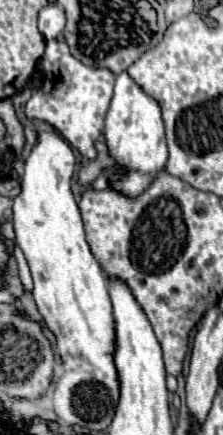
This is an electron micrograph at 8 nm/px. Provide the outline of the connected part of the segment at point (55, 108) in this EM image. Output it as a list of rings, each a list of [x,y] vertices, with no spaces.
[[[65,39],[47,41],[47,49],[39,67],[43,71],[43,81],[37,89],[33,89],[33,95],[25,105],[27,117],[49,123],[73,147],[77,147],[83,159],[97,159],[95,141],[103,133],[103,119],[113,97],[115,75],[105,67],[89,67],[79,63],[79,59],[71,55]]]

